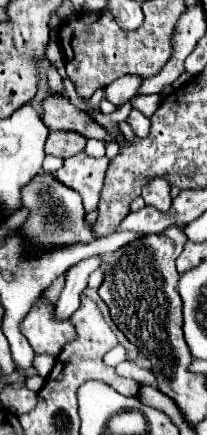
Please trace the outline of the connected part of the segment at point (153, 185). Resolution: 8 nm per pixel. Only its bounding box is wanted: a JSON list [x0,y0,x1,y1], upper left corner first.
[142,177,172,211]

